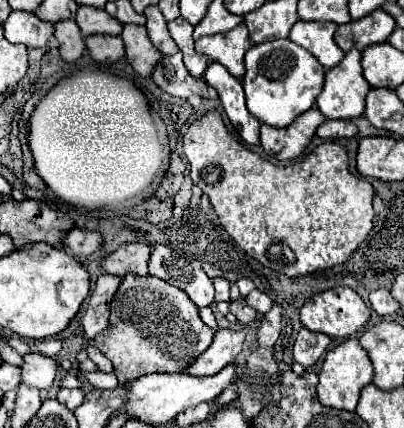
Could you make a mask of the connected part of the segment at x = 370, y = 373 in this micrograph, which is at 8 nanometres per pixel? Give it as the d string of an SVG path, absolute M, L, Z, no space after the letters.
M350 338L342 344L338 344L334 350L330 350L324 358L322 370L318 374L320 382L318 382L318 400L324 406L330 408L340 408L340 410L348 410L354 412L358 406L358 398L360 398L360 390L372 382L374 378L374 368L372 362L368 358L368 354L362 350L362 346L358 344L356 338Z

